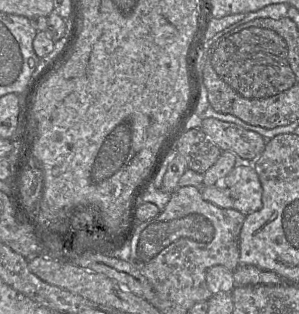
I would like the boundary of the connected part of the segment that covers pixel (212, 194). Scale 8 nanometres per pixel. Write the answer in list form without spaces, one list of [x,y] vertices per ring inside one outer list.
[[[239,162],[217,185],[201,188],[205,201],[248,215],[262,208],[262,184],[253,162]]]

